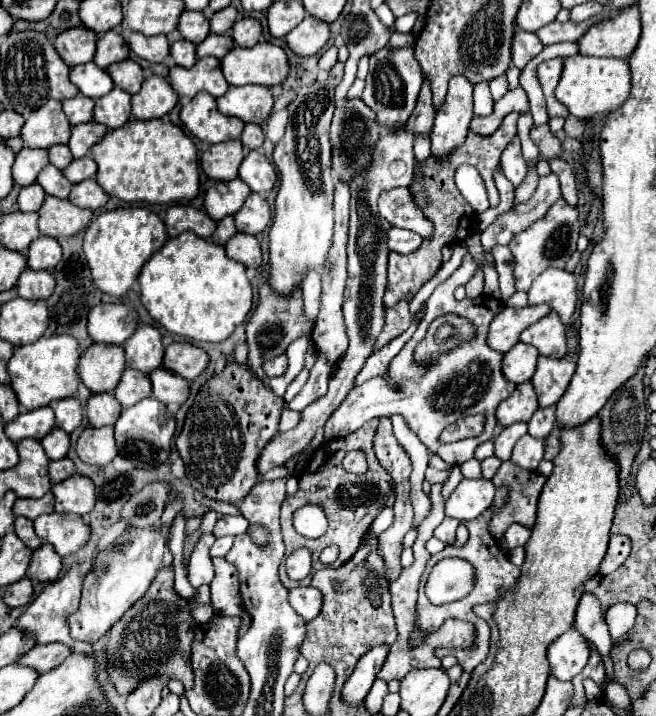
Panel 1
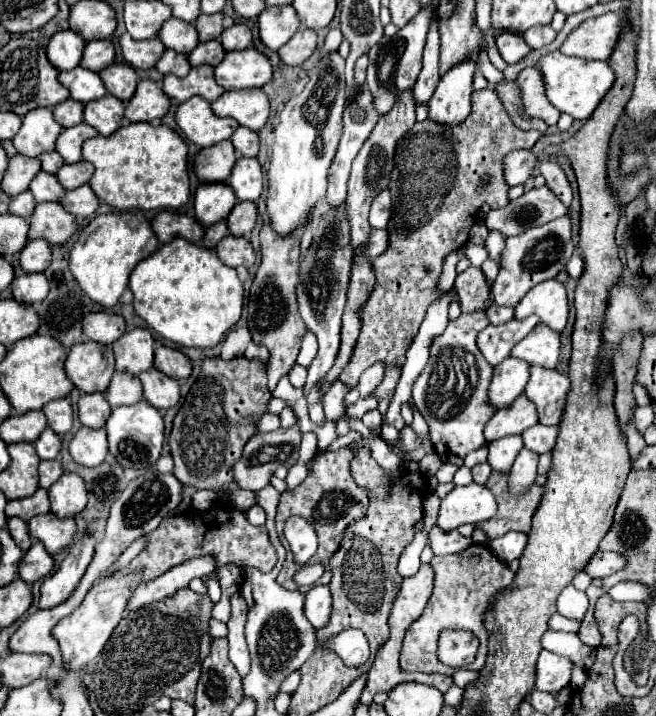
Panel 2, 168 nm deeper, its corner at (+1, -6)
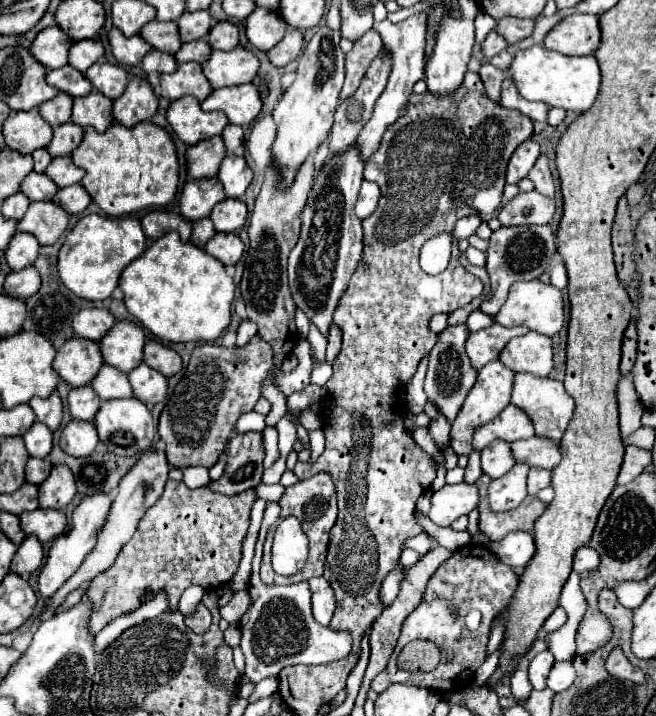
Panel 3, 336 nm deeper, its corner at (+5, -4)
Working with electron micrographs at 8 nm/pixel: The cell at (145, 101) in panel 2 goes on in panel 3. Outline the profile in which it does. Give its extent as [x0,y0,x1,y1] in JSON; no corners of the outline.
[113,77,159,127]

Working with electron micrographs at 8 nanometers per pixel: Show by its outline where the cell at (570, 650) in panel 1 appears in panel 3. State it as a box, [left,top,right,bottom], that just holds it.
[529,651,555,689]

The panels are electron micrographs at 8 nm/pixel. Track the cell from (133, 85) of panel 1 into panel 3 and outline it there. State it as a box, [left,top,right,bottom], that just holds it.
[85,63,127,99]

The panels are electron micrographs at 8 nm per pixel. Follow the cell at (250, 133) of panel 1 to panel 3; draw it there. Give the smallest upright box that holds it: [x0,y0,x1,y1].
[223,125,245,155]

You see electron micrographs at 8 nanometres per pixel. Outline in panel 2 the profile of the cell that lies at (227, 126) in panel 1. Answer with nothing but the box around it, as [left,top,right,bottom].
[175,97,239,147]

